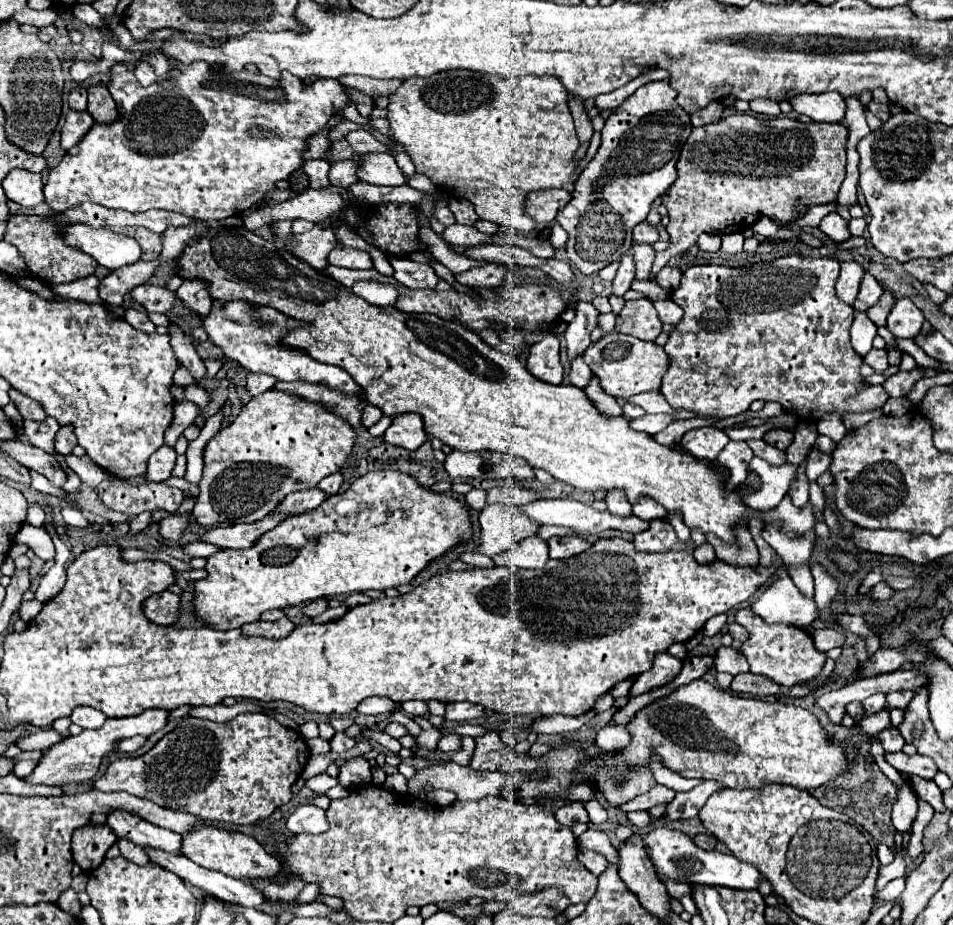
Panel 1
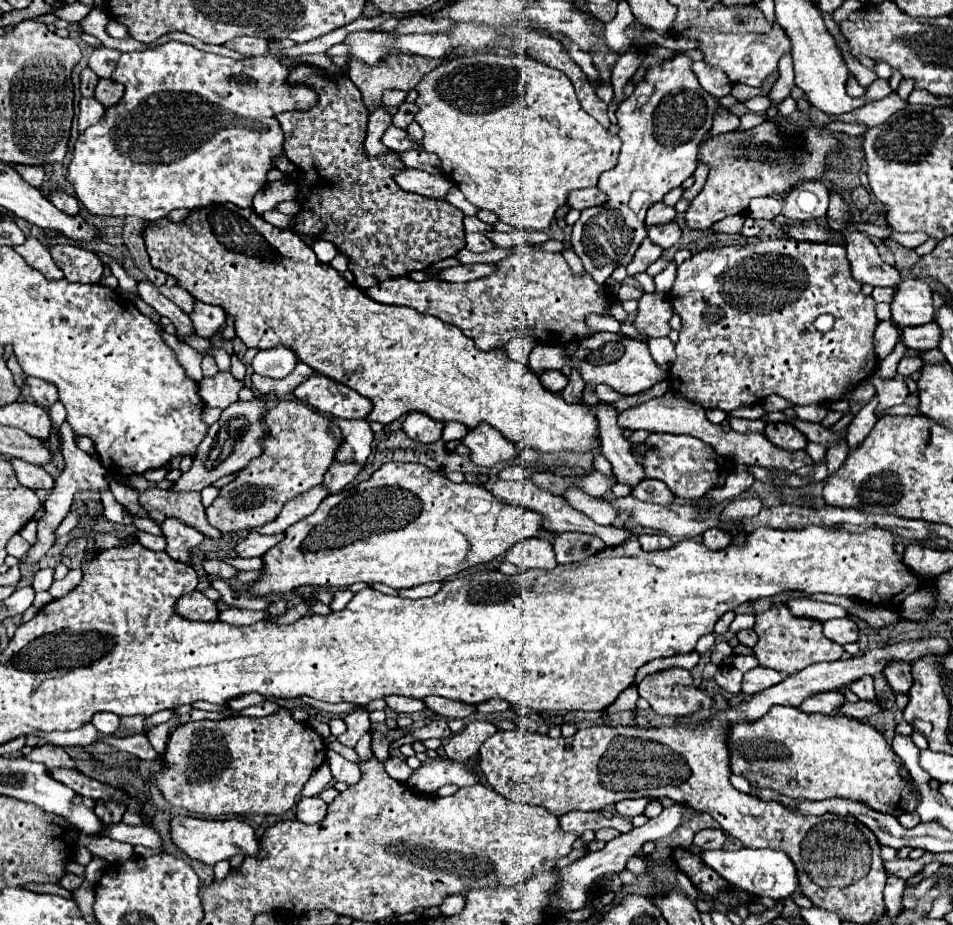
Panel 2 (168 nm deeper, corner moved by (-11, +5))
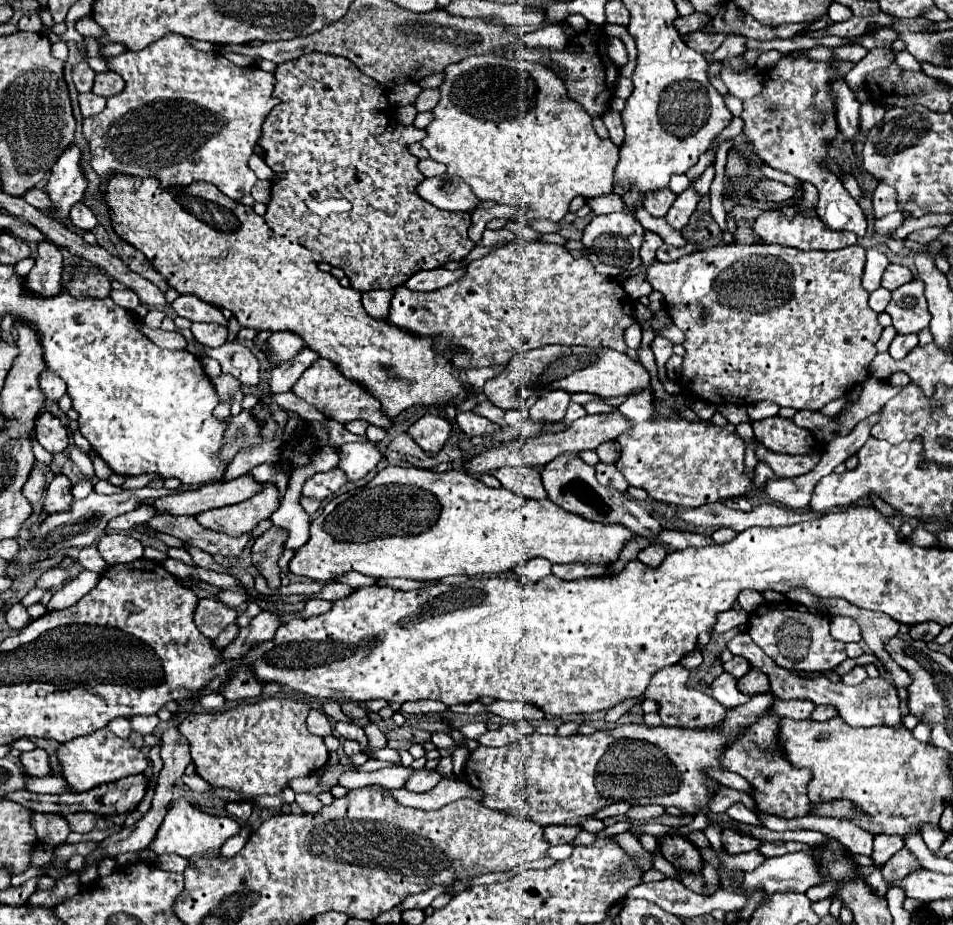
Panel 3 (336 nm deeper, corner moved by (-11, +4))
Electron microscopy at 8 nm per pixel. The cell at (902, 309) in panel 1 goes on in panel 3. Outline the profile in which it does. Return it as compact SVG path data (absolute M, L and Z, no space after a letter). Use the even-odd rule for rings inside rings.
M911 280L893 290L893 298L885 312L891 314L893 326L899 334L911 334L927 328L931 314L927 310L925 286L921 286L921 280Z

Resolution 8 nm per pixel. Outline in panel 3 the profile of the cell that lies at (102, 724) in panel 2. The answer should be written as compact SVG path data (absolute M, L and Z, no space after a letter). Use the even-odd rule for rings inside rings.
M113 718L113 722L109 722L107 726L113 734L121 736L121 738L127 738L131 734L131 726L129 726L129 720L127 718Z

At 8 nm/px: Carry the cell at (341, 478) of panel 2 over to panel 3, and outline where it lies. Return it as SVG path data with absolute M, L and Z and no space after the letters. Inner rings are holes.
M353 442L339 450L339 464L337 468L345 472L349 482L363 478L369 470L377 466L381 460L381 452L373 442Z

